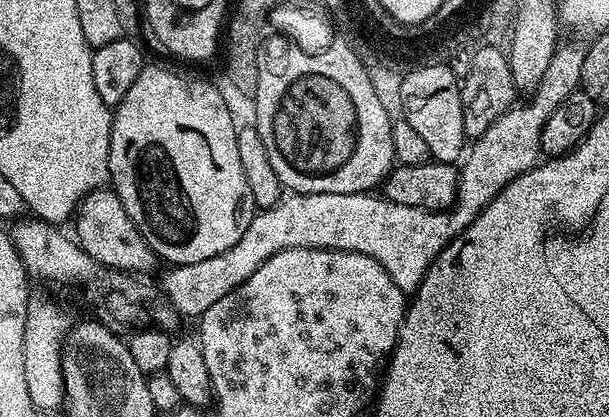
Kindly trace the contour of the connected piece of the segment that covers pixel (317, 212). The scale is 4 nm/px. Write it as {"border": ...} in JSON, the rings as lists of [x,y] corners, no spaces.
{"border":[[[559,43],[548,70],[544,70],[544,78],[540,78],[540,86],[532,93],[532,98],[527,99],[530,101],[527,104],[515,103],[469,145],[460,164],[458,198],[453,208],[444,212],[429,212],[397,204],[386,199],[385,195],[370,192],[296,192],[279,200],[272,208],[255,211],[240,242],[236,242],[236,246],[228,246],[224,254],[215,254],[199,264],[180,264],[166,270],[170,272],[163,274],[162,288],[171,300],[167,301],[179,317],[201,318],[208,306],[220,302],[224,294],[248,282],[264,261],[289,248],[331,248],[334,252],[364,254],[388,270],[392,282],[396,282],[403,294],[417,292],[426,271],[430,269],[430,263],[451,244],[455,236],[486,209],[488,202],[492,202],[504,186],[539,163],[543,155],[540,134],[544,122],[548,122],[548,114],[552,114],[564,98],[579,91],[586,50],[585,43]]]}

